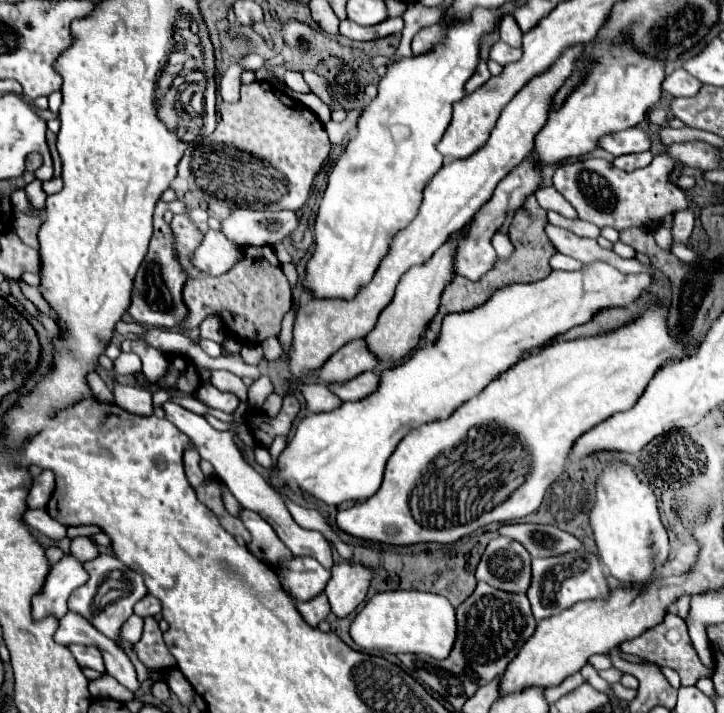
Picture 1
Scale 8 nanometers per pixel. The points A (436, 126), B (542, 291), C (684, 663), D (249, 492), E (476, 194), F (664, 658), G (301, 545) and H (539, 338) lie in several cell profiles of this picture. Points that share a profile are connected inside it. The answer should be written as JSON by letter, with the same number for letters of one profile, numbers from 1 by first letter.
{"A":1,"B":2,"C":3,"D":4,"E":5,"F":3,"G":4,"H":2}

